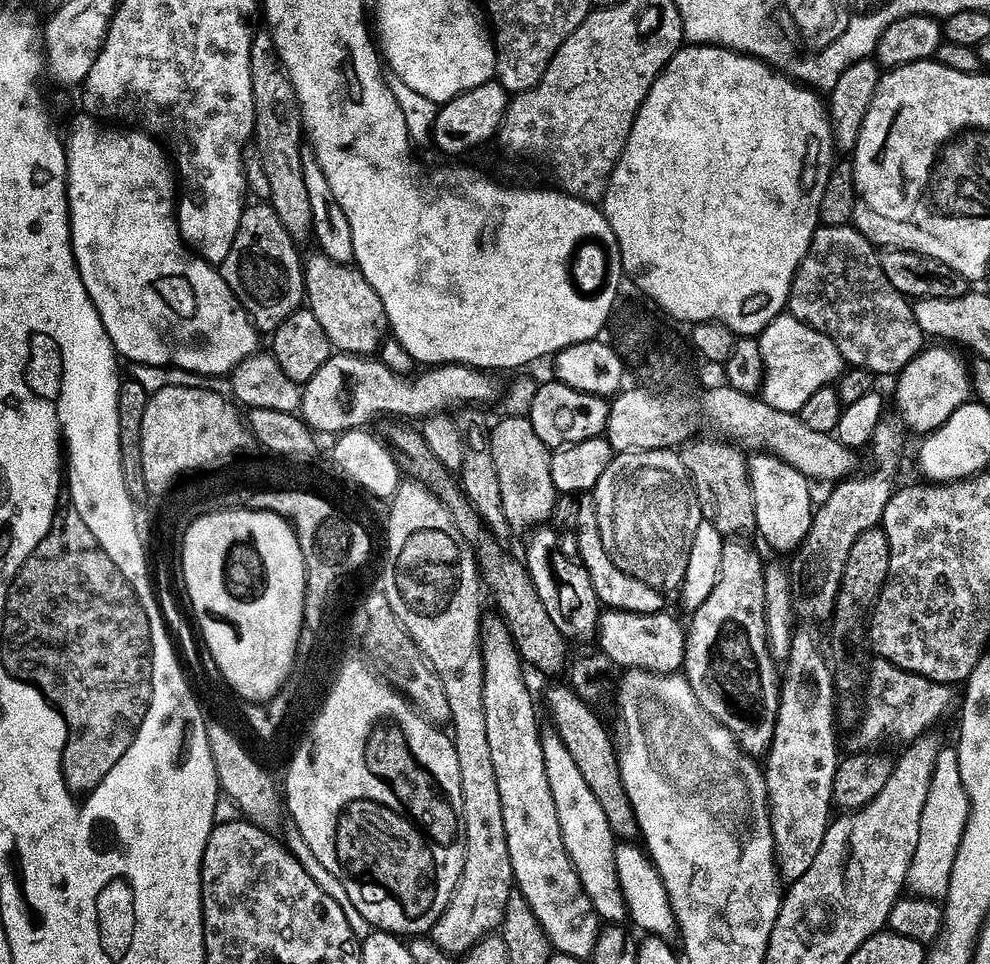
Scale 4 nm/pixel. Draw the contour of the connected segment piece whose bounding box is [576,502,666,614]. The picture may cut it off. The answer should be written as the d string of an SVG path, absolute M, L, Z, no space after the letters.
M588 502L580 508L576 516L576 540L580 543L579 563L590 574L590 582L594 582L594 590L598 590L598 598L605 609L630 614L658 614L665 611L665 593L655 592L646 582L626 574L614 566L610 554L606 554L606 546L602 546L602 534L598 534L598 518L595 503Z

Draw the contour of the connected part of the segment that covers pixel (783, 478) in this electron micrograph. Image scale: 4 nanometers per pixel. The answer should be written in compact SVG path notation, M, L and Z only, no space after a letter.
M756 454L749 459L748 473L754 490L756 532L776 552L792 552L812 533L812 488L807 476L777 456Z

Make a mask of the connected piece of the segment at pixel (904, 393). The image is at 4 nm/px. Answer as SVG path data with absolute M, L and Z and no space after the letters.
M925 347L920 355L910 361L895 381L896 408L901 416L899 419L909 433L917 432L920 438L927 438L942 426L946 426L946 422L952 421L955 412L960 408L969 407L974 396L973 373L969 365L964 365L959 351L948 348Z

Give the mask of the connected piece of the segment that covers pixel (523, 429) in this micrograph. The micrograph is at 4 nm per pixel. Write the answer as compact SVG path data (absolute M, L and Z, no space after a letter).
M505 415L505 420L501 422L497 428L491 429L492 434L492 449L494 450L494 466L498 469L498 482L502 485L502 510L506 514L508 519L509 529L516 530L516 528L532 528L531 530L539 529L541 526L549 523L548 519L556 512L556 499L558 499L558 493L554 486L554 474L552 473L552 458L554 455L553 449L546 446L546 442L542 442L542 438L538 438L538 434L534 434L534 426L531 419L527 415L523 416L511 416Z

